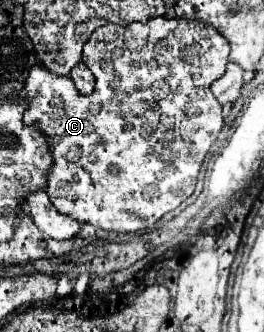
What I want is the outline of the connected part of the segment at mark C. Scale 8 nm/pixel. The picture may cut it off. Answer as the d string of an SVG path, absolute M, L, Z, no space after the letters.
M158 16L144 24L106 24L94 30L82 54L82 62L96 78L90 96L82 96L70 78L34 66L24 86L28 102L24 126L38 124L52 150L54 162L46 178L46 192L56 210L96 228L136 232L152 226L192 196L206 152L224 126L222 106L210 86L226 72L228 54L230 44L214 26Z

